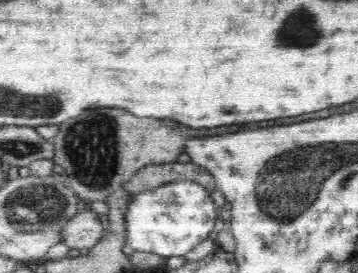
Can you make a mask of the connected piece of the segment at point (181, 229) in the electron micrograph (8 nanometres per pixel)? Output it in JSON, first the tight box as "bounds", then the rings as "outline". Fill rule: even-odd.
{"bounds":[126,181,218,257],"outline":[[[173,181],[153,191],[134,194],[126,209],[127,244],[133,251],[155,253],[163,257],[183,256],[214,231],[218,209],[210,192],[194,181]]]}

